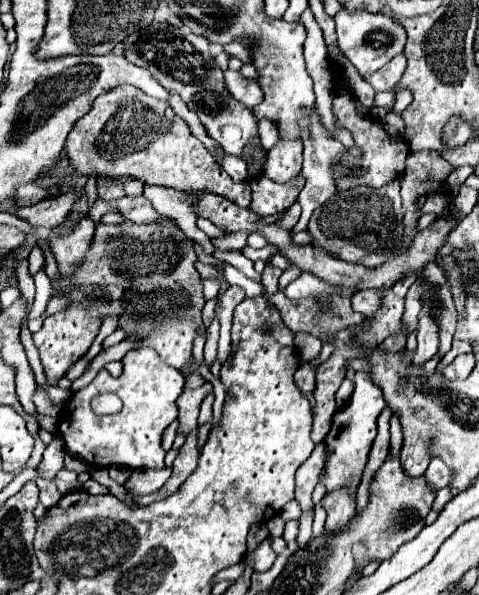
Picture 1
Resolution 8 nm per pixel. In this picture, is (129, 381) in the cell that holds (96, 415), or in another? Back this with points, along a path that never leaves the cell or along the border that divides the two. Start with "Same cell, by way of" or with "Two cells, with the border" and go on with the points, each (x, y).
Same cell, by way of (89, 423), (105, 434), (125, 412)

